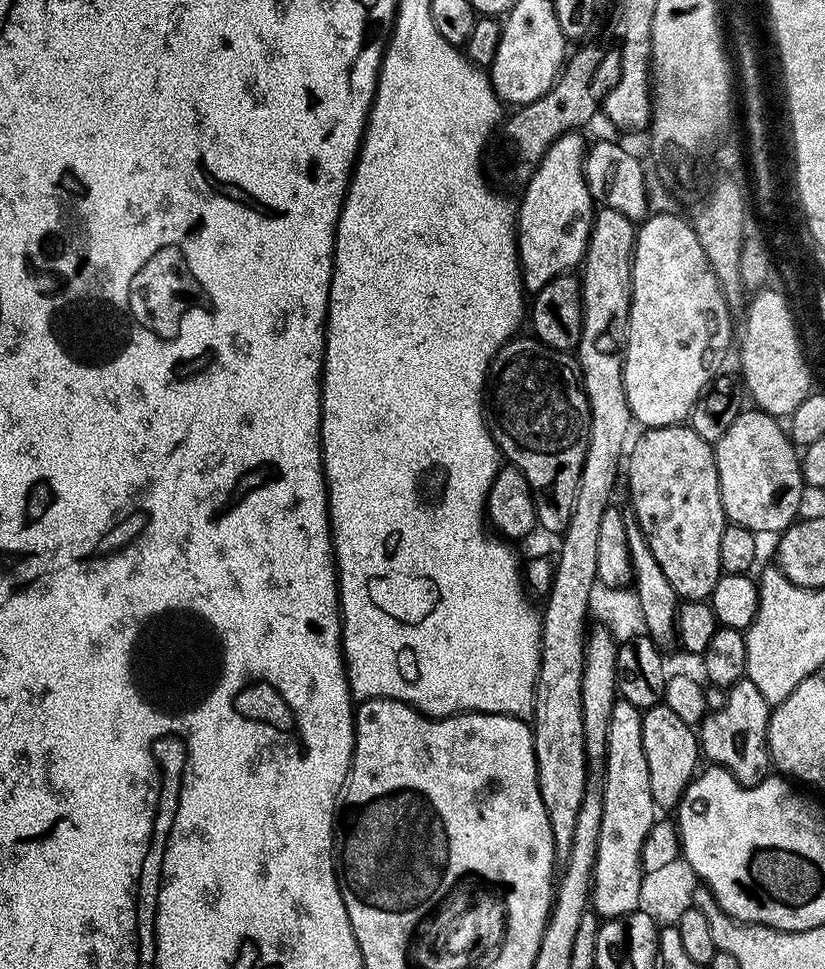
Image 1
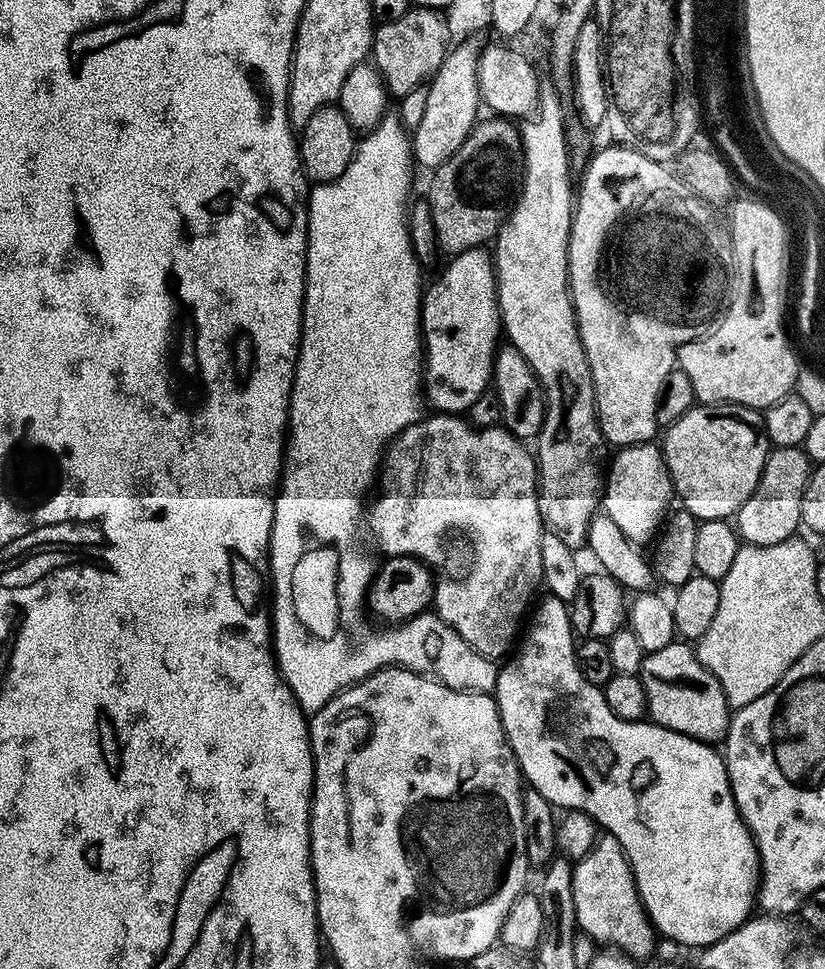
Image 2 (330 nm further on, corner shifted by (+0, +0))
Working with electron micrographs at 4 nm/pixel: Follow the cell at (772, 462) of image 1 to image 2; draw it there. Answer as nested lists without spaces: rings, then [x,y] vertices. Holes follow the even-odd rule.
[[[697,403],[690,410],[686,410],[686,414],[682,414],[682,418],[678,418],[678,422],[667,425],[664,436],[664,444],[662,443],[662,451],[664,453],[664,461],[668,467],[668,473],[672,479],[672,486],[678,500],[681,500],[683,511],[689,512],[691,516],[696,517],[697,521],[705,520],[728,520],[735,517],[740,511],[740,507],[746,502],[746,498],[750,498],[750,494],[754,494],[754,490],[758,486],[758,482],[762,478],[762,470],[764,464],[768,460],[770,451],[770,441],[768,435],[764,432],[764,417],[757,409],[748,408],[744,404],[702,404]]]

